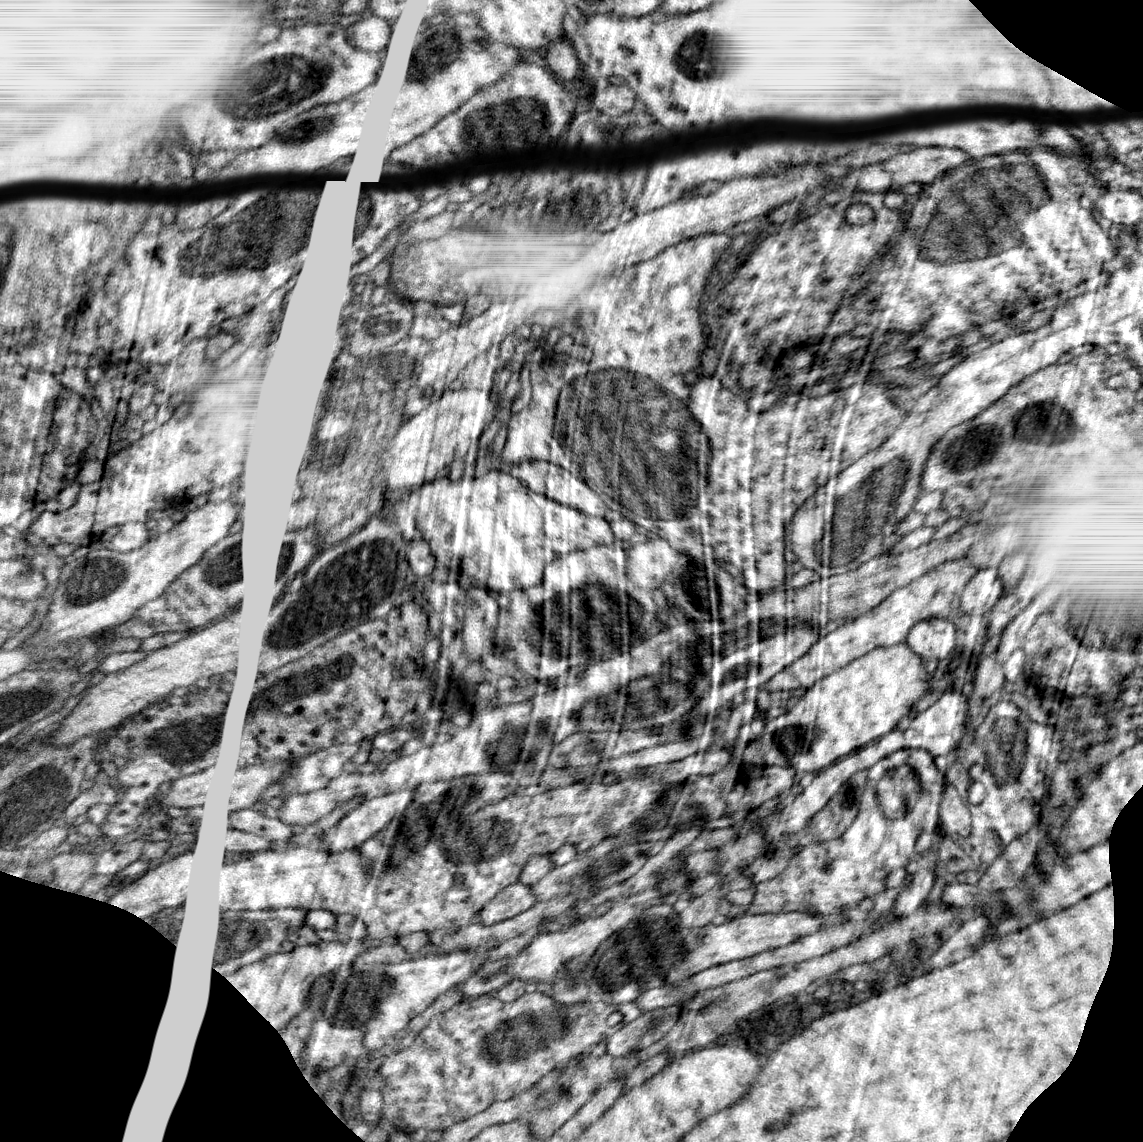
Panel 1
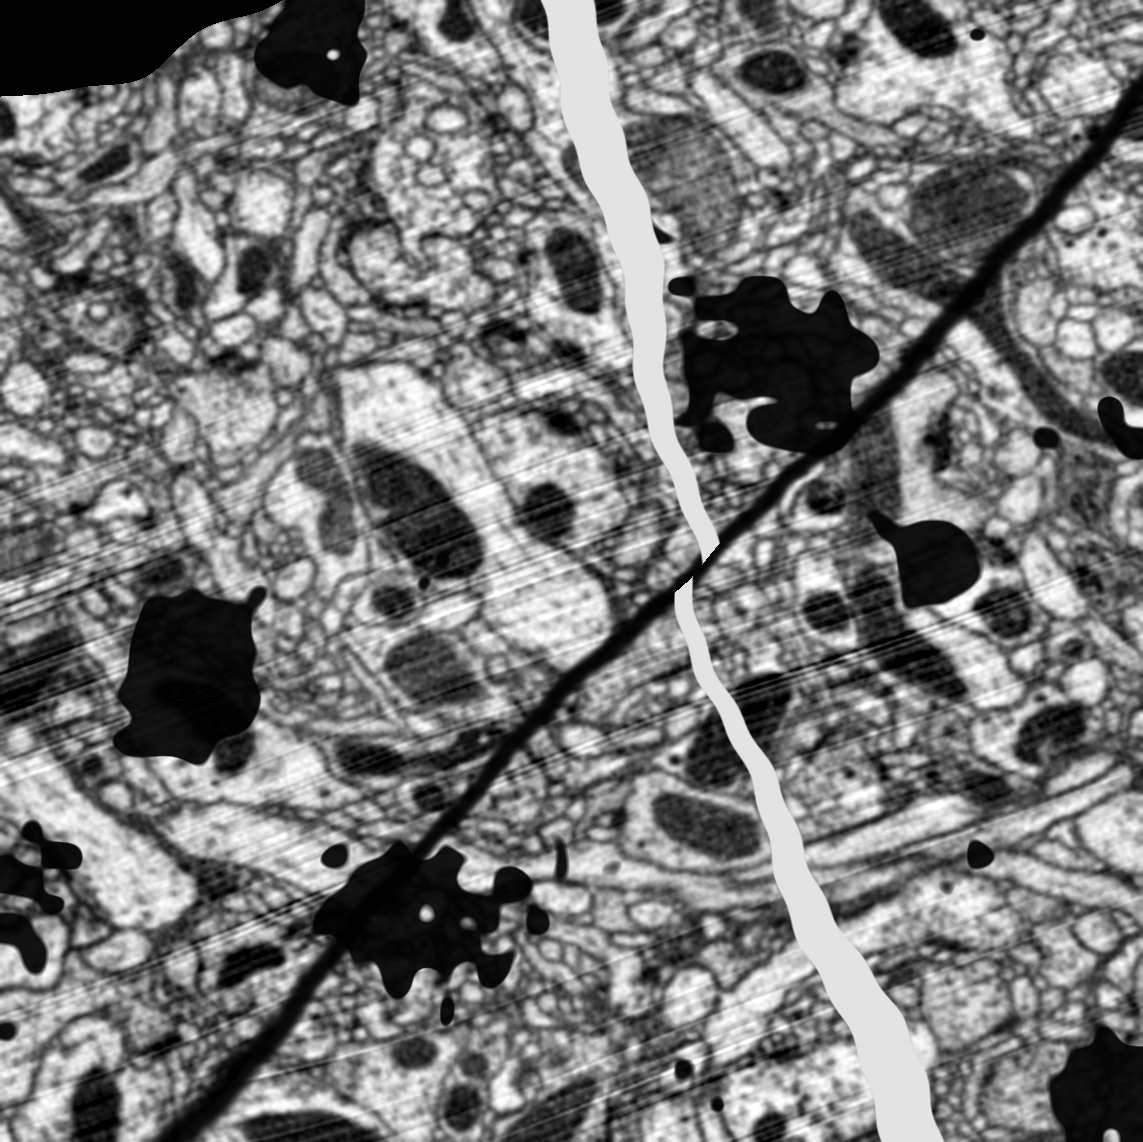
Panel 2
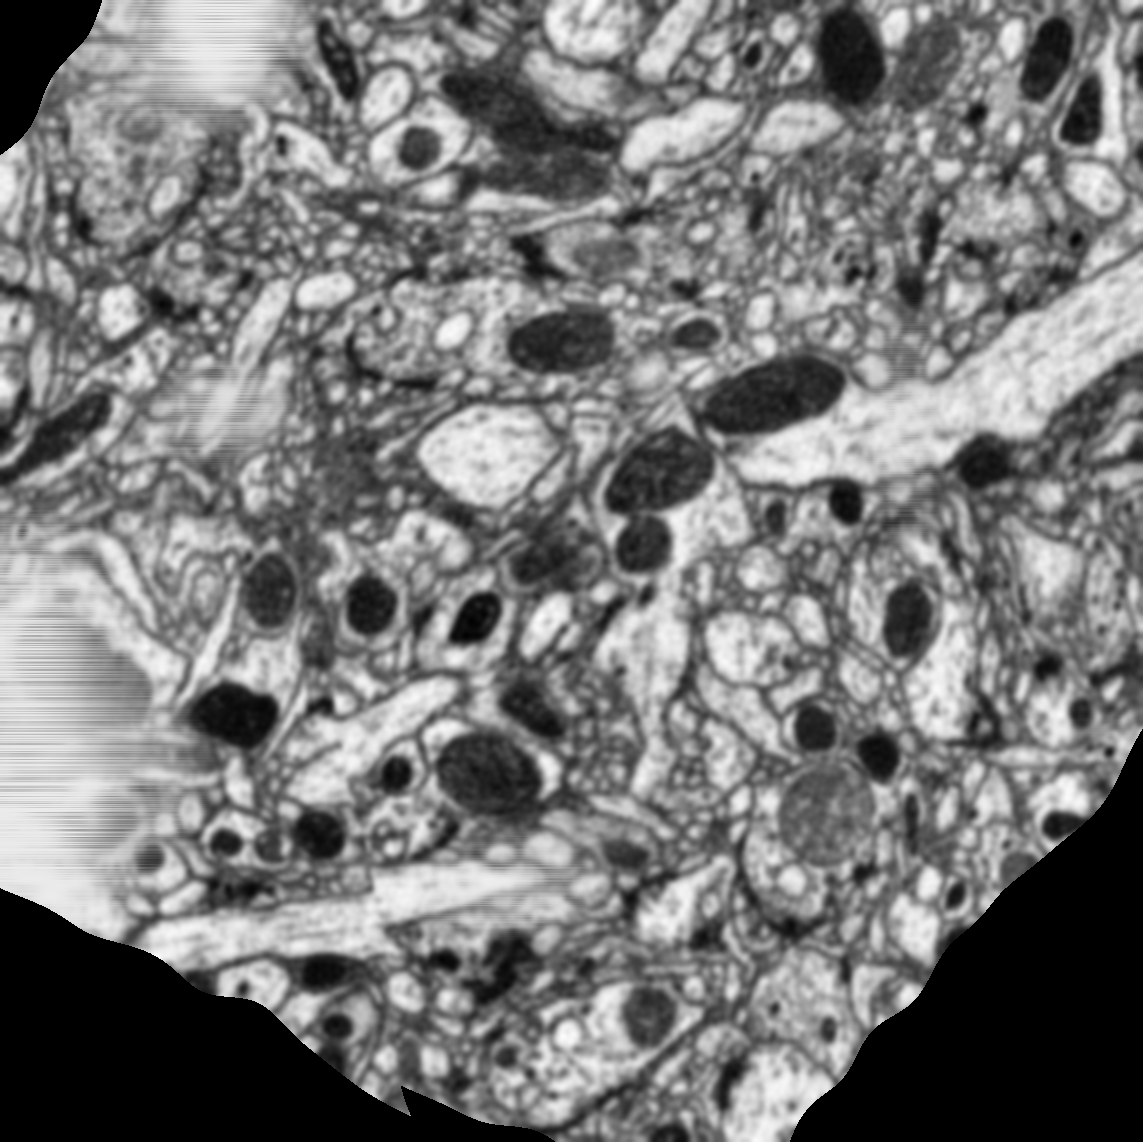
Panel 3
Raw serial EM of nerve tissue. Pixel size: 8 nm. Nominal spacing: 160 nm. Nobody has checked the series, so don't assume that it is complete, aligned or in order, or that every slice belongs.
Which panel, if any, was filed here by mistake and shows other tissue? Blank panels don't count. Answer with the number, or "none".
1

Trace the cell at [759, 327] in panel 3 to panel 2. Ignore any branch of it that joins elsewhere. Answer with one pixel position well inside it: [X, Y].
[295, 579]

